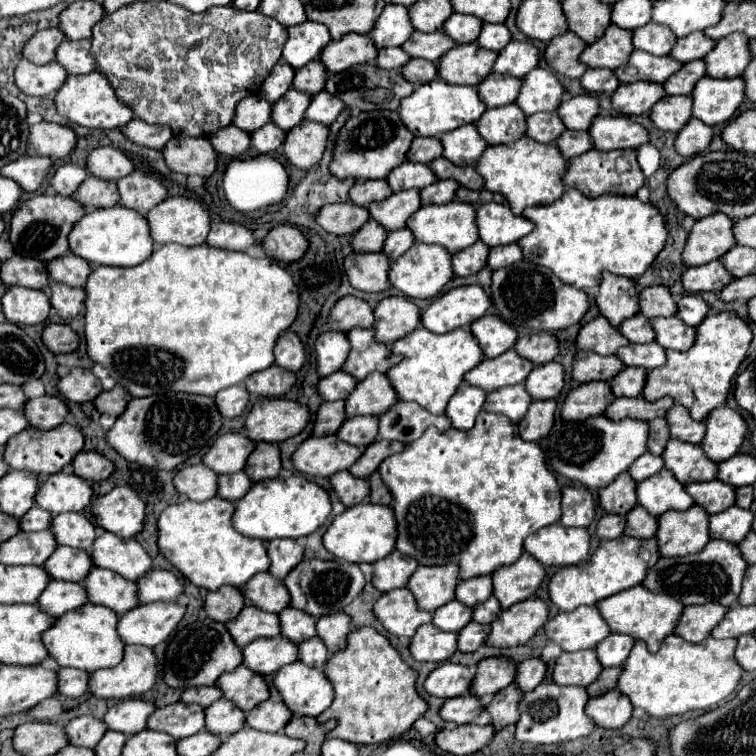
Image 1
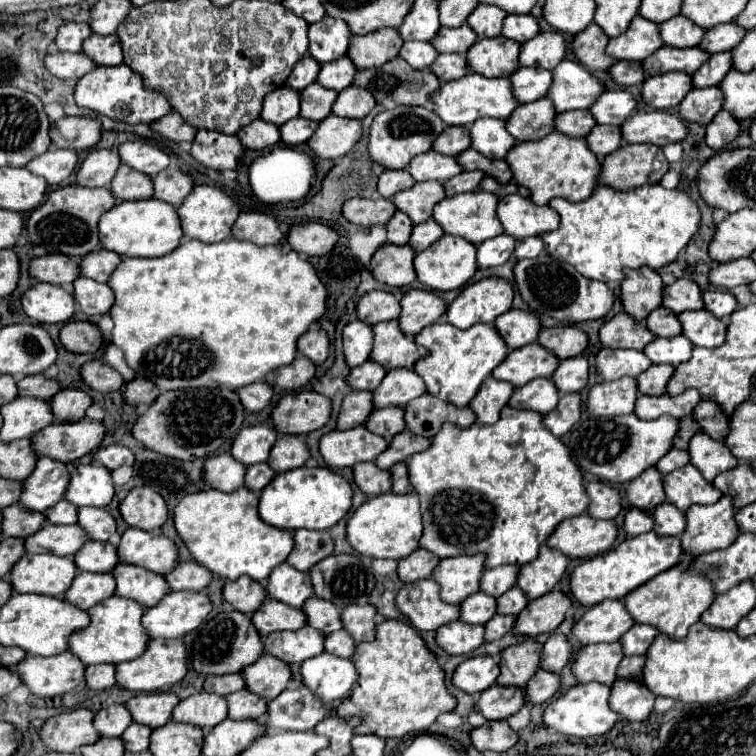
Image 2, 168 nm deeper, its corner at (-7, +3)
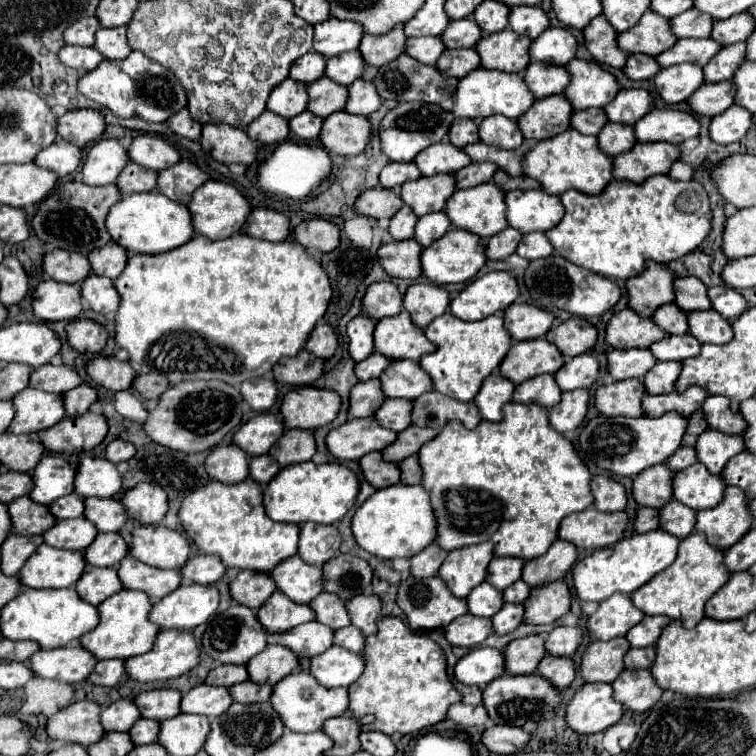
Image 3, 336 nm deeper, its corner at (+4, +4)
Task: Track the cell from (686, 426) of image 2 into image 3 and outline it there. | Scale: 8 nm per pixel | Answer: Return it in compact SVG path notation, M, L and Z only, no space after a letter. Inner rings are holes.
M694 412L692 416L688 416L688 428L686 428L686 434L682 438L682 444L688 444L688 446L694 446L696 444L696 436L700 436L700 432L704 432L708 426L706 426L706 420L702 418L702 412Z

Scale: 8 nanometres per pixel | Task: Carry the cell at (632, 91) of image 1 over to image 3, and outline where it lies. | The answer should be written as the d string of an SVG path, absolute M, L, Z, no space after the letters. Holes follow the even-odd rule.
M680 64L662 68L652 80L658 96L666 104L678 104L684 102L698 86L704 84L704 74L702 68L696 64Z

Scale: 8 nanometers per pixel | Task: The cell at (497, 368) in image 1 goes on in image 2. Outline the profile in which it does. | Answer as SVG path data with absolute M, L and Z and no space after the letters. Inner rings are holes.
M531 343L519 349L513 349L507 355L507 361L495 369L495 377L501 381L509 381L513 387L523 387L531 379L537 377L551 377L557 369L559 357L551 355L549 349L545 349L539 343Z

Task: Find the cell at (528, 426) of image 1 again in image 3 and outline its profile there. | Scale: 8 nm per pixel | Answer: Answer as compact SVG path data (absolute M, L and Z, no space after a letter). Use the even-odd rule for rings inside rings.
M588 390L564 392L560 404L550 410L550 426L556 432L576 430L588 412Z

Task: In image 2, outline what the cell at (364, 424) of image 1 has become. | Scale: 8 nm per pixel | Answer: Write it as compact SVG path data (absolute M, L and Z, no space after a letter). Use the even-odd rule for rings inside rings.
M385 407L385 409L375 409L371 417L367 419L367 429L381 435L381 437L395 437L405 429L403 421L403 407Z

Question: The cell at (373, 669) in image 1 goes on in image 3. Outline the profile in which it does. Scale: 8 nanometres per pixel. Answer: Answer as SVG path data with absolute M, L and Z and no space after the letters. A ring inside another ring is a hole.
M394 616L380 618L378 634L366 638L362 656L364 656L364 672L354 684L348 686L348 696L350 696L348 712L354 718L372 716L372 722L362 724L362 730L376 730L376 732L382 732L388 736L412 734L412 732L422 730L424 726L432 726L432 724L444 720L448 706L454 702L460 702L460 694L448 680L446 656L440 650L440 646L434 640L430 640L428 636L414 634L400 618L394 618Z

